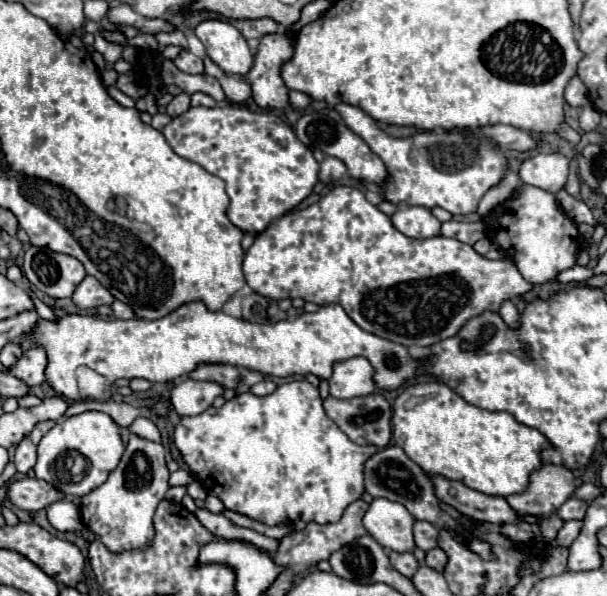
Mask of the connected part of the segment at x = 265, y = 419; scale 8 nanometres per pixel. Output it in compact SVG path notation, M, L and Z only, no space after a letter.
M303 381L283 383L275 393L257 397L249 391L237 393L221 409L209 407L201 415L181 417L175 427L175 445L181 451L189 471L201 485L217 495L227 509L239 511L257 519L265 525L281 525L303 519L305 523L335 523L349 503L361 497L361 465L365 457L371 457L379 447L375 445L355 445L329 421L321 405L317 387Z

